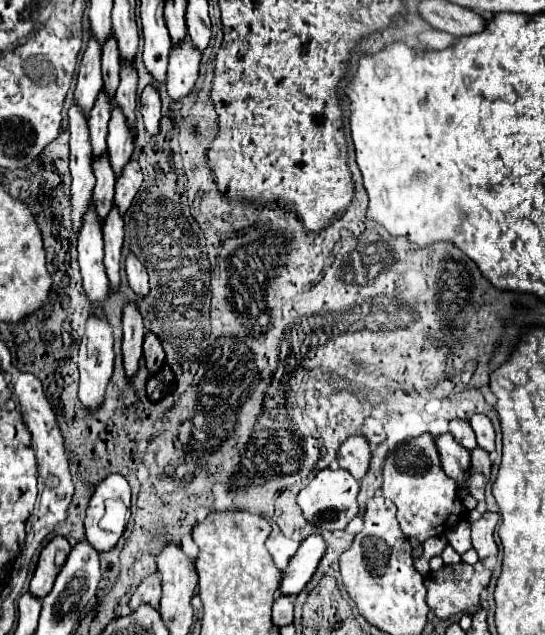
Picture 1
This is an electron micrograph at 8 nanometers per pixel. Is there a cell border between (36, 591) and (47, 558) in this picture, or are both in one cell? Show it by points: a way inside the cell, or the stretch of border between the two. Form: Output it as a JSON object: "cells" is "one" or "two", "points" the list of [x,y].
{"cells":"one","points":[[41,575]]}

